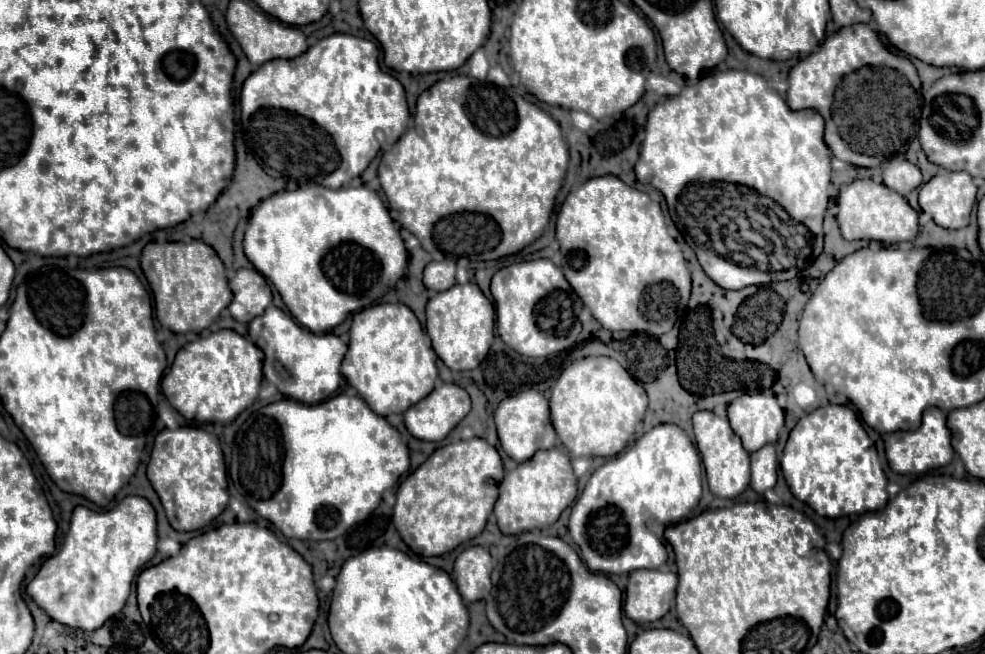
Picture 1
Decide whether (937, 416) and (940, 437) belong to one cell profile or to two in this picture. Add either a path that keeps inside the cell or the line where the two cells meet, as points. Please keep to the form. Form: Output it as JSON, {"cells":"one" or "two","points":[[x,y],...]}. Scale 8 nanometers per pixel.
{"cells":"one","points":[[939,426]]}

